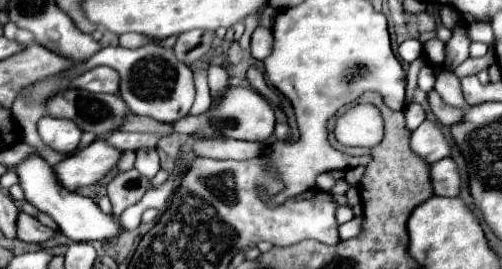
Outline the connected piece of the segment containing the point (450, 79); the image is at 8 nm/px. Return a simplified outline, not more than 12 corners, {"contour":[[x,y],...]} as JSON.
{"contour":[[440,72],[434,90],[450,106],[466,108],[460,80]]}

